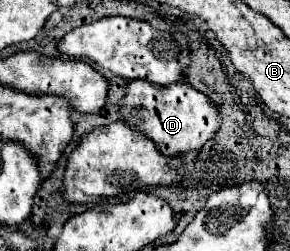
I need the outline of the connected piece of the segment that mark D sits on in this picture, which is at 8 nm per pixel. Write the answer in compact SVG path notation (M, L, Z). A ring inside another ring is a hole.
M143 79L129 81L127 95L121 105L121 117L129 127L137 127L137 131L143 131L167 157L201 149L209 139L213 139L221 125L217 105L205 93L197 91L185 81L163 87Z

